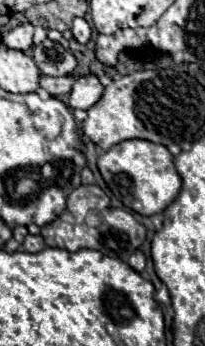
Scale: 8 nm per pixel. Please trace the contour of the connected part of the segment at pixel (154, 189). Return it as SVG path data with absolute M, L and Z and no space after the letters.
M129 139L121 141L109 151L101 153L97 159L97 167L101 177L105 179L111 193L133 211L141 215L155 215L161 213L167 205L171 205L171 199L179 195L181 179L173 165L173 155L167 151L167 147L143 141L143 139Z

